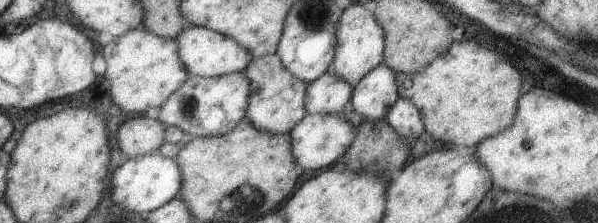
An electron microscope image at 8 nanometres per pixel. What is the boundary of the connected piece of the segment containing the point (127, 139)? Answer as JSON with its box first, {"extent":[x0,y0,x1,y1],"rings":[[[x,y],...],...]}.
{"extent":[114,115,165,158],"rings":[[[137,115],[134,119],[122,122],[114,143],[130,158],[154,154],[165,142],[165,127],[158,120]]]}

